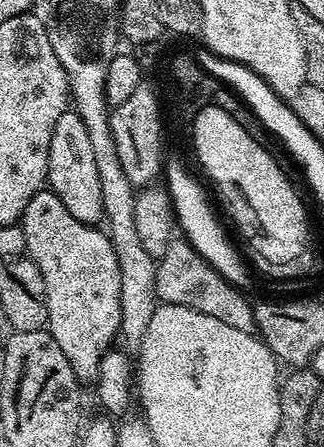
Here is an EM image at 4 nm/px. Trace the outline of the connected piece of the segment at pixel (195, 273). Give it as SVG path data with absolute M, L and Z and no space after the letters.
M175 237L172 243L167 245L167 253L163 260L164 302L207 313L207 317L215 317L219 321L223 321L223 325L231 325L231 329L243 329L252 332L256 328L255 317L253 316L254 304L248 303L245 297L247 295L244 290L238 290L228 283L184 238Z

